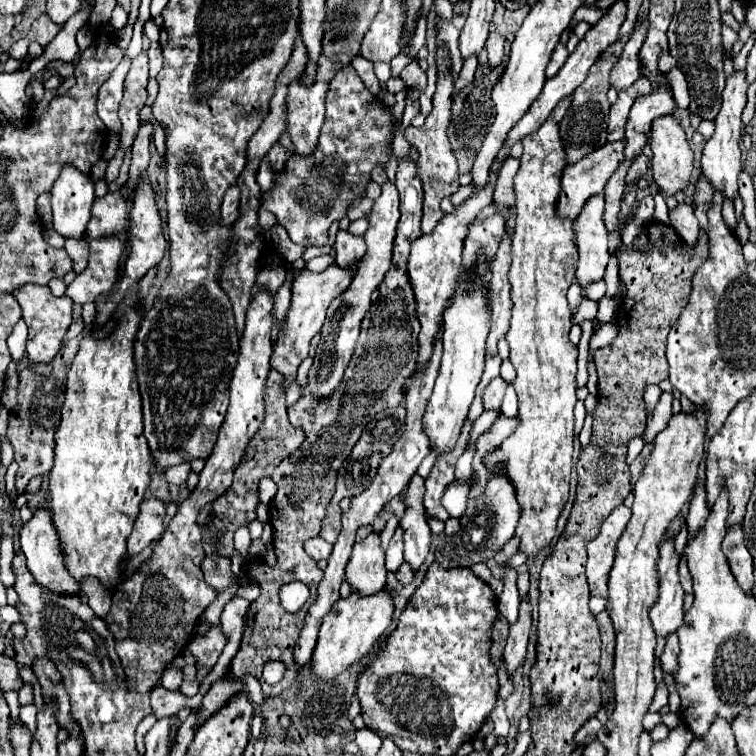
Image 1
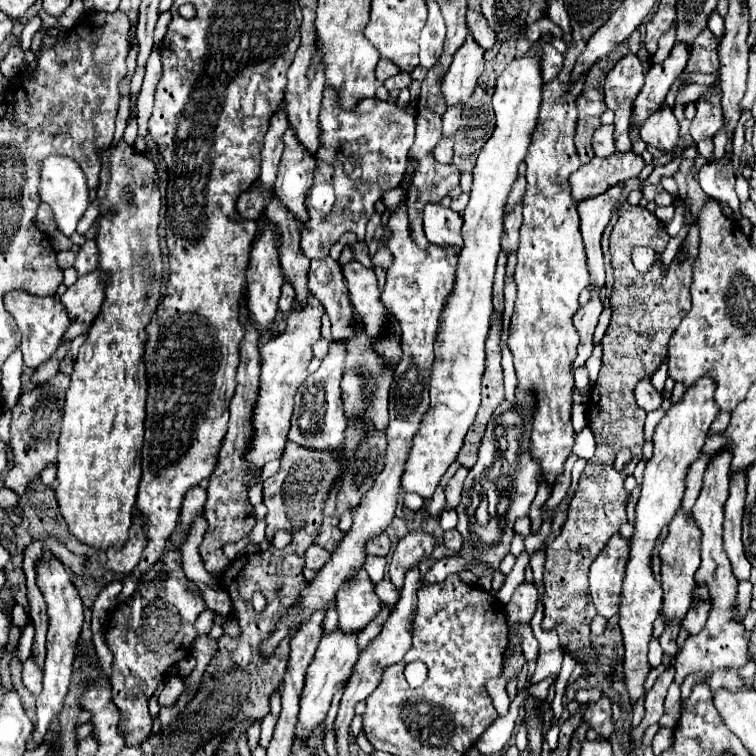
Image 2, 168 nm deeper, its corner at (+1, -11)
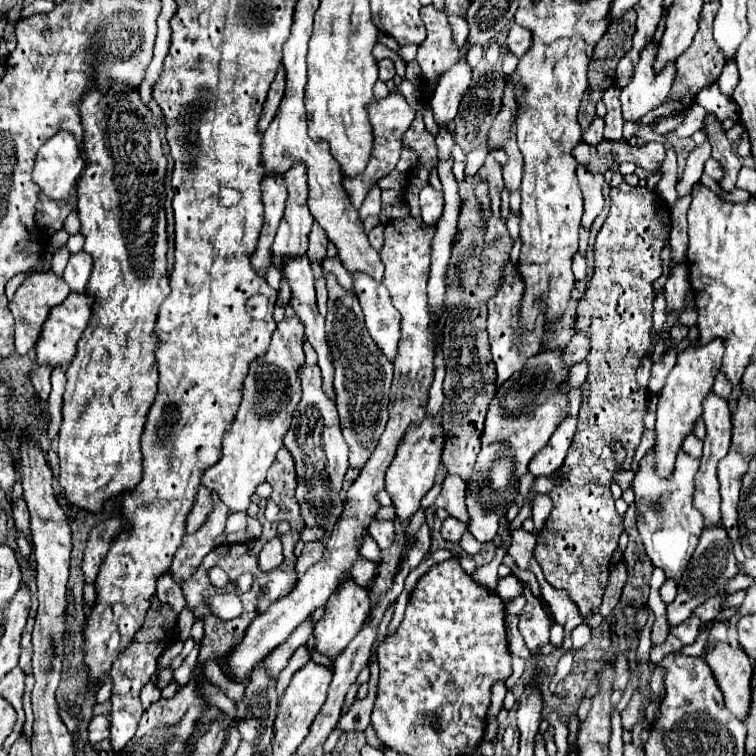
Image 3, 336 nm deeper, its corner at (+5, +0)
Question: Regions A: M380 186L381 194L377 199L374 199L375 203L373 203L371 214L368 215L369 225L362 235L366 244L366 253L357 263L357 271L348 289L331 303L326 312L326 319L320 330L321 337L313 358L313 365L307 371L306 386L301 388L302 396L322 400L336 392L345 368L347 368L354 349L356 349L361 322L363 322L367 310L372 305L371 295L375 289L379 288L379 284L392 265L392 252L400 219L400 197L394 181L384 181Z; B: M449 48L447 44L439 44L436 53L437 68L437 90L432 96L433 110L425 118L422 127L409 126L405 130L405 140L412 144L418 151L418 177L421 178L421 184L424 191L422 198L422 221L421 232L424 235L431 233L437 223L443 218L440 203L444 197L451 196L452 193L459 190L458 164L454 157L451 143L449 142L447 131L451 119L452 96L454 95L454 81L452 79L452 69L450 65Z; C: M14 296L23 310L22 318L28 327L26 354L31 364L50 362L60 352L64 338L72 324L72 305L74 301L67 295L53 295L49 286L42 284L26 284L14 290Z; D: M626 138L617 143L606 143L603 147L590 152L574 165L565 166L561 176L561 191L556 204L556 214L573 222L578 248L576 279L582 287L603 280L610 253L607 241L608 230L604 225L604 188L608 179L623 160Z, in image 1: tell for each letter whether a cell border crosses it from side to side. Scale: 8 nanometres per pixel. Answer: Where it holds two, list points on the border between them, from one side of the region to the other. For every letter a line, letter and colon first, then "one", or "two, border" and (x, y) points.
A: one
B: one
C: one
D: two, border (603, 192), (594, 194), (585, 203), (573, 222)

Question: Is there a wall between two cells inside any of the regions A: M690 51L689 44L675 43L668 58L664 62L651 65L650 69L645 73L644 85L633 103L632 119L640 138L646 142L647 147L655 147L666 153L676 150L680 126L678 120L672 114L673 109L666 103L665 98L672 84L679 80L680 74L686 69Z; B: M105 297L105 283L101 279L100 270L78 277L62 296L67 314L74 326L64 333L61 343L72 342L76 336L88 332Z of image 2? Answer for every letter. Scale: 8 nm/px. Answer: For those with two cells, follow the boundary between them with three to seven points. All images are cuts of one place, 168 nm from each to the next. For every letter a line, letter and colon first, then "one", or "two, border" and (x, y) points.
A: two, border (665, 101), (644, 121), (638, 130)
B: one

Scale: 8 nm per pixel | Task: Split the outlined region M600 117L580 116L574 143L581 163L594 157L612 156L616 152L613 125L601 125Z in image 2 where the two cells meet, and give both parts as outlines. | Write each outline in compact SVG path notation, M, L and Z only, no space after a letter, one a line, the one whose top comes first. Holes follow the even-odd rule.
M583 115L577 120L574 143L581 163L587 163L595 157L594 149L592 147L592 138L596 130L600 128L600 119L600 117Z
M600 125L592 138L595 157L612 156L616 152L613 125Z

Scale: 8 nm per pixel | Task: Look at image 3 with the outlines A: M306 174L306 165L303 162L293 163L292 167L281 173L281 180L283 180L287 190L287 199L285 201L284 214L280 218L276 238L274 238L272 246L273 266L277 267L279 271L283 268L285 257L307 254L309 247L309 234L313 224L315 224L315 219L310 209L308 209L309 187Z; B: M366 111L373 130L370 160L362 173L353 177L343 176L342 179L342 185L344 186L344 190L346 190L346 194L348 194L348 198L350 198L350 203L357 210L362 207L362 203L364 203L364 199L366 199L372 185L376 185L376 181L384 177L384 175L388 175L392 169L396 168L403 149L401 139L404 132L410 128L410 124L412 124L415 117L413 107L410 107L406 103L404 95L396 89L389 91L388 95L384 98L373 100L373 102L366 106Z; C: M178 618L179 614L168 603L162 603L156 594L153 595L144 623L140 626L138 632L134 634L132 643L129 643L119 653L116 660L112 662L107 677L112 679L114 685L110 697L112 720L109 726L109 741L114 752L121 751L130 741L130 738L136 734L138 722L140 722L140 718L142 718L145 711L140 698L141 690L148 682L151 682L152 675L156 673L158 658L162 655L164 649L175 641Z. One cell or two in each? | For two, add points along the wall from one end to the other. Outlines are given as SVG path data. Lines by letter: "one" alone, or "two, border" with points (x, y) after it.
A: one
B: one
C: one

